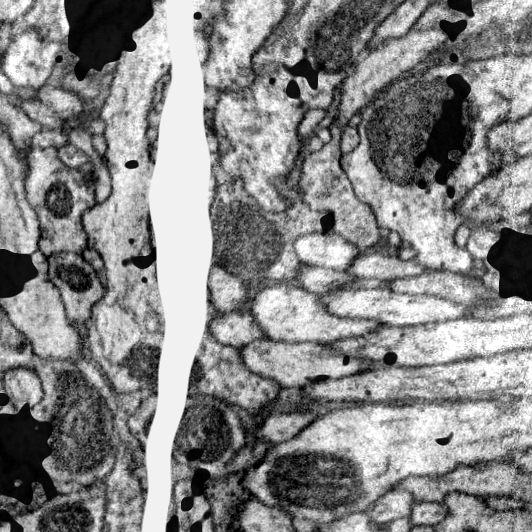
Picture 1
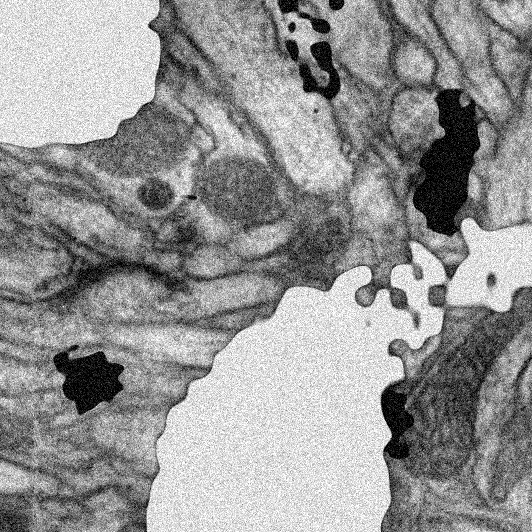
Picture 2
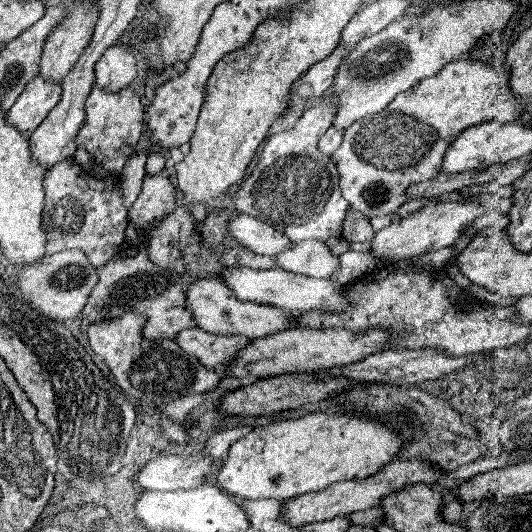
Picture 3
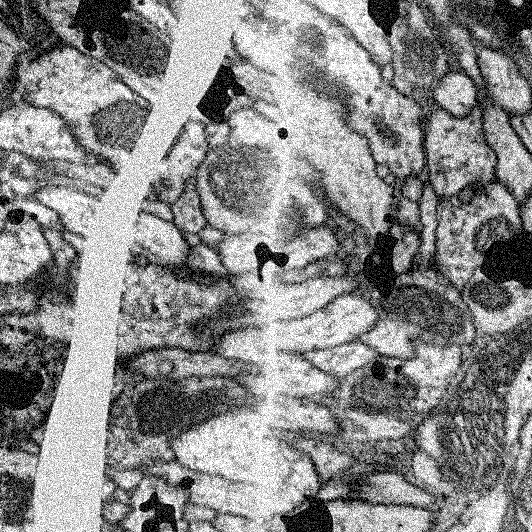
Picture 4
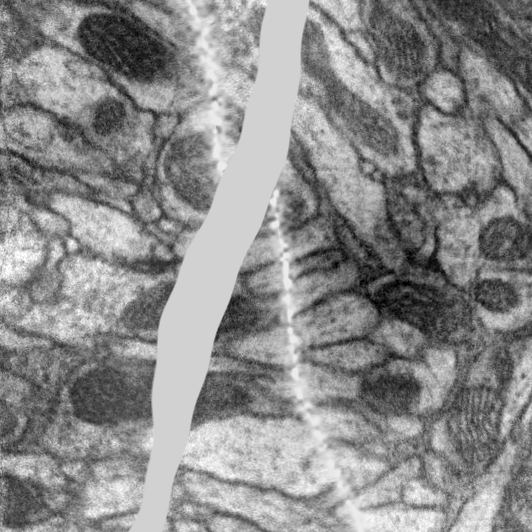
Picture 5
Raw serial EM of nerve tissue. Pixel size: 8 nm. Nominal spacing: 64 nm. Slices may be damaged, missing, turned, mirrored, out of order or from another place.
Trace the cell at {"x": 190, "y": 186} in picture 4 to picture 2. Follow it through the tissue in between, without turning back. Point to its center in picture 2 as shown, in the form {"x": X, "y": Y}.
{"x": 168, "y": 234}

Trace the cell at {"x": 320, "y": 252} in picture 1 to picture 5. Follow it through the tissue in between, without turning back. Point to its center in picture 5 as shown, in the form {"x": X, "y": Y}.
{"x": 317, "y": 234}

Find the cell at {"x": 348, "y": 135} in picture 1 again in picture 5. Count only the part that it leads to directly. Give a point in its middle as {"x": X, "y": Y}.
{"x": 162, "y": 128}

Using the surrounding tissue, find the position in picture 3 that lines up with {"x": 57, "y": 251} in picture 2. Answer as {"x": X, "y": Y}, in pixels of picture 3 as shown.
{"x": 474, "y": 251}

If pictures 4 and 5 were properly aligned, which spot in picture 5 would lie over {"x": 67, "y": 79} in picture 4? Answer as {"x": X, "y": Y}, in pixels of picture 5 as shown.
{"x": 47, "y": 75}

